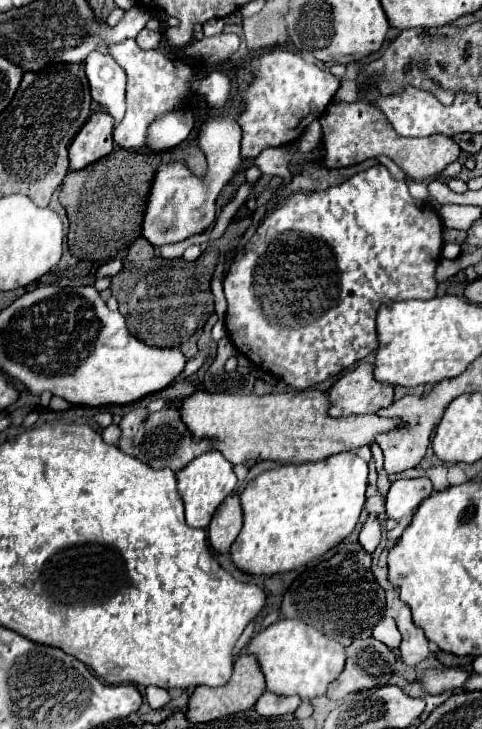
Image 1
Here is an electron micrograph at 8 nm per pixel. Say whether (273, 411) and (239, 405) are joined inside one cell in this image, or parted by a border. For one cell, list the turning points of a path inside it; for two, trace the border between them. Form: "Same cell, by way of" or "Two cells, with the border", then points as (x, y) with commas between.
Same cell, by way of (259, 403)

